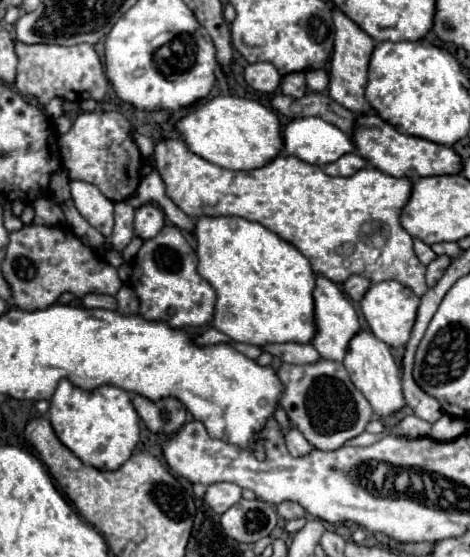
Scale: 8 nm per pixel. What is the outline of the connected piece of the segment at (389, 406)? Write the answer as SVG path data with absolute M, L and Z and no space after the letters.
M370 330L356 332L348 342L342 364L348 370L354 386L370 400L370 404L378 416L390 416L404 406L400 368L396 366L392 354L390 354L390 348L382 340L378 340L374 336L374 332L370 332Z

